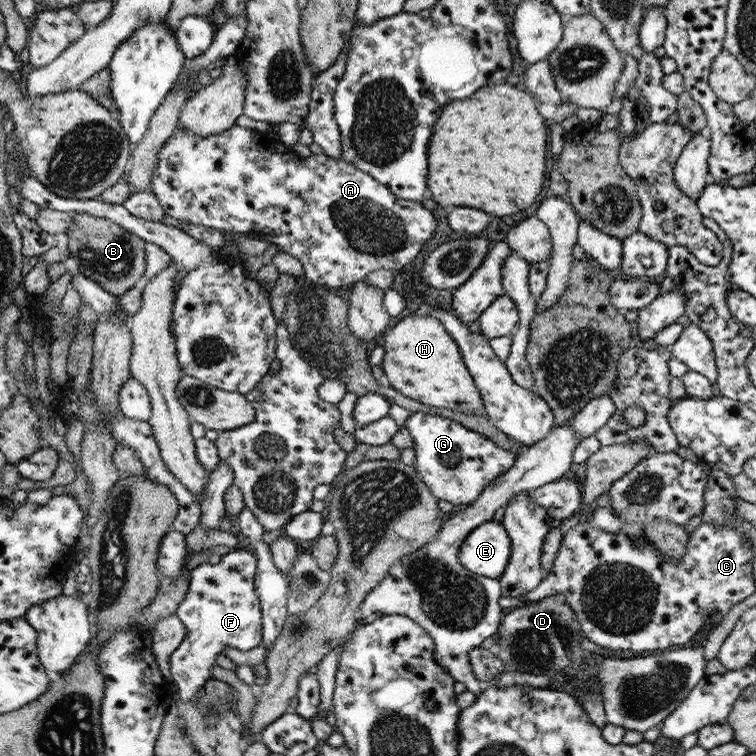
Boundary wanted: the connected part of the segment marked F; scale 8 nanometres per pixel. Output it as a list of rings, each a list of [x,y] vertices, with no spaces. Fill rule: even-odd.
[[[244,545],[230,550],[218,564],[204,561],[191,570],[188,592],[175,612],[184,623],[186,634],[169,662],[170,678],[180,698],[195,697],[207,684],[216,656],[225,652],[225,646],[243,651],[261,646],[263,611],[255,587],[257,572],[258,558]]]

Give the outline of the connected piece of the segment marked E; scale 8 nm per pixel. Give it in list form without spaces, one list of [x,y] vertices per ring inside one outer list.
[[[501,520],[477,526],[464,539],[459,550],[460,564],[480,576],[498,579],[511,555],[511,538]]]

